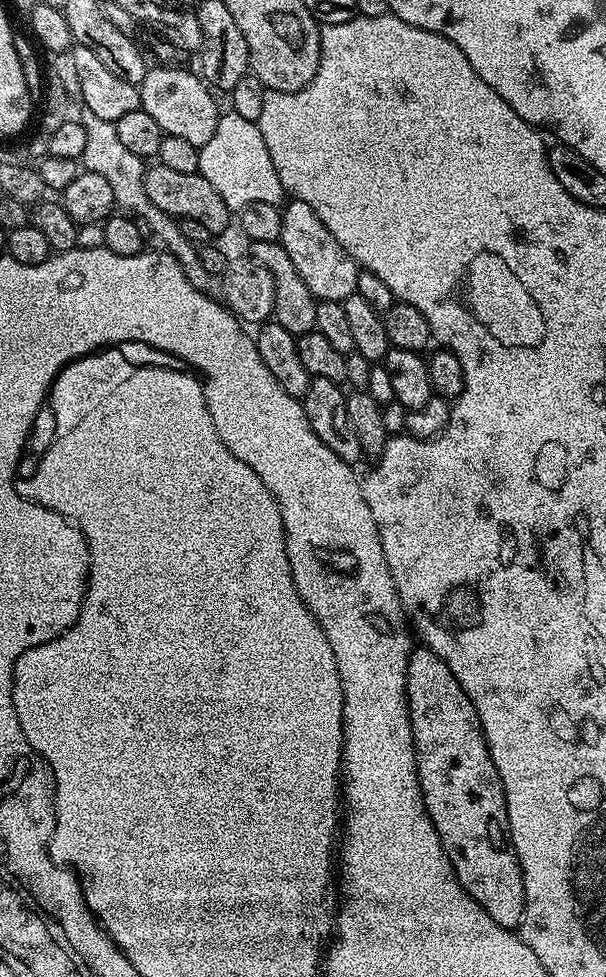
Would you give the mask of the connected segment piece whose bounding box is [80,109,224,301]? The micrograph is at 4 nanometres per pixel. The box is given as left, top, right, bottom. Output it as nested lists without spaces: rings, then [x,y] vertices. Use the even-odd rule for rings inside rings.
[[[85,109],[80,116],[81,124],[86,130],[86,148],[81,156],[83,167],[92,173],[96,173],[106,179],[110,185],[110,190],[114,191],[114,198],[119,209],[134,215],[142,217],[150,226],[150,236],[157,239],[165,251],[171,253],[182,266],[182,272],[186,275],[186,280],[190,286],[202,293],[203,296],[210,297],[212,300],[223,301],[224,291],[222,290],[222,278],[208,273],[202,265],[199,249],[197,245],[192,244],[187,236],[182,232],[183,228],[175,217],[159,210],[158,206],[150,201],[146,195],[145,161],[131,154],[126,146],[119,141],[116,125],[113,121],[98,118],[92,111]]]

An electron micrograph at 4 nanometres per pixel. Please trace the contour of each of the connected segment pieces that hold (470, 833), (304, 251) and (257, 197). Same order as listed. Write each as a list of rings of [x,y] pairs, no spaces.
[[[426,647],[412,649],[406,670],[406,690],[422,798],[438,830],[438,838],[454,866],[458,882],[468,891],[470,898],[474,898],[474,902],[478,902],[478,906],[482,906],[482,910],[498,922],[498,926],[519,929],[526,906],[524,879],[512,836],[508,832],[504,783],[492,761],[478,714],[462,686],[458,686],[458,678],[450,674],[450,666]]]
[[[295,198],[289,199],[282,208],[282,234],[279,244],[284,247],[286,254],[290,254],[290,262],[298,270],[302,282],[310,286],[310,294],[317,301],[338,300],[343,302],[346,298],[356,295],[356,283],[361,269],[354,258],[338,246],[338,238],[322,226],[322,218],[306,206],[306,202]]]
[[[228,110],[223,113],[218,122],[218,130],[214,130],[214,138],[206,142],[206,146],[200,149],[200,175],[222,194],[222,202],[230,210],[239,210],[250,202],[270,202],[280,206],[285,203],[286,193],[282,182],[278,178],[278,170],[274,170],[274,162],[270,162],[270,150],[266,150],[266,141],[260,133],[260,125],[257,121],[242,118],[242,114]]]

